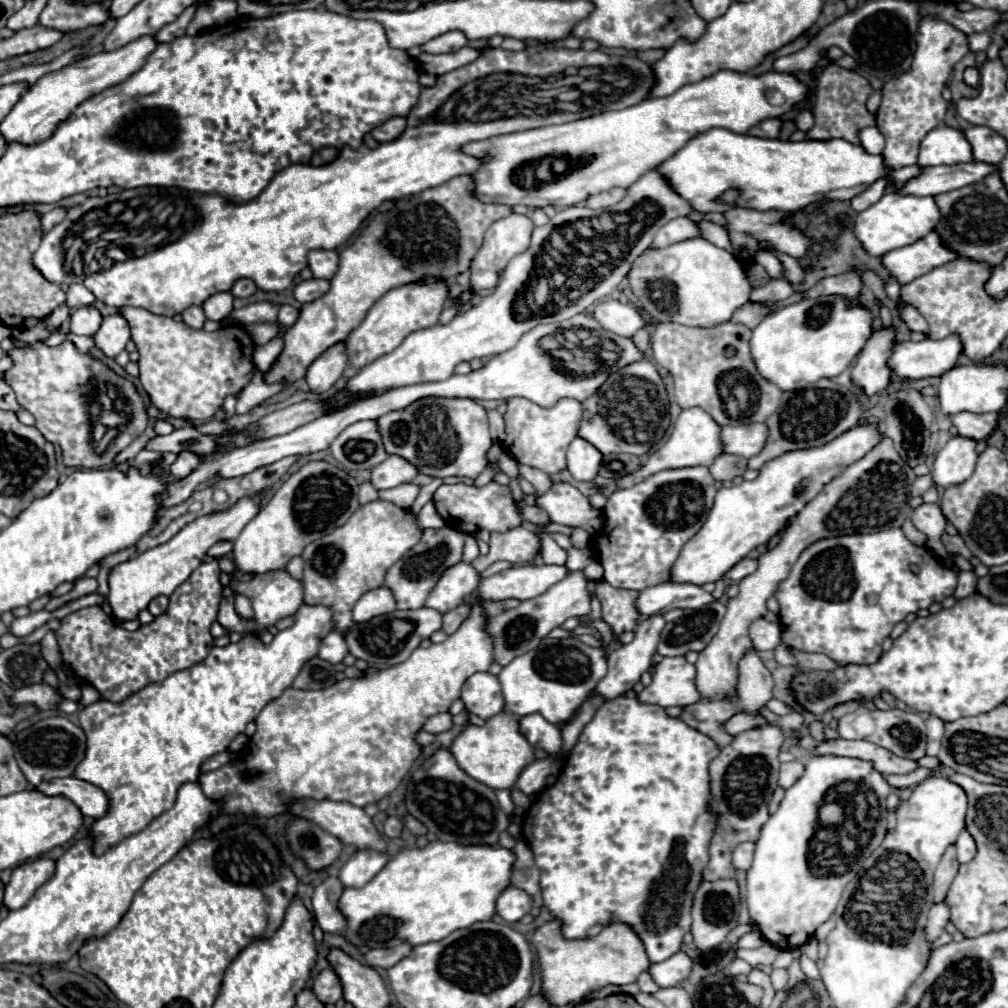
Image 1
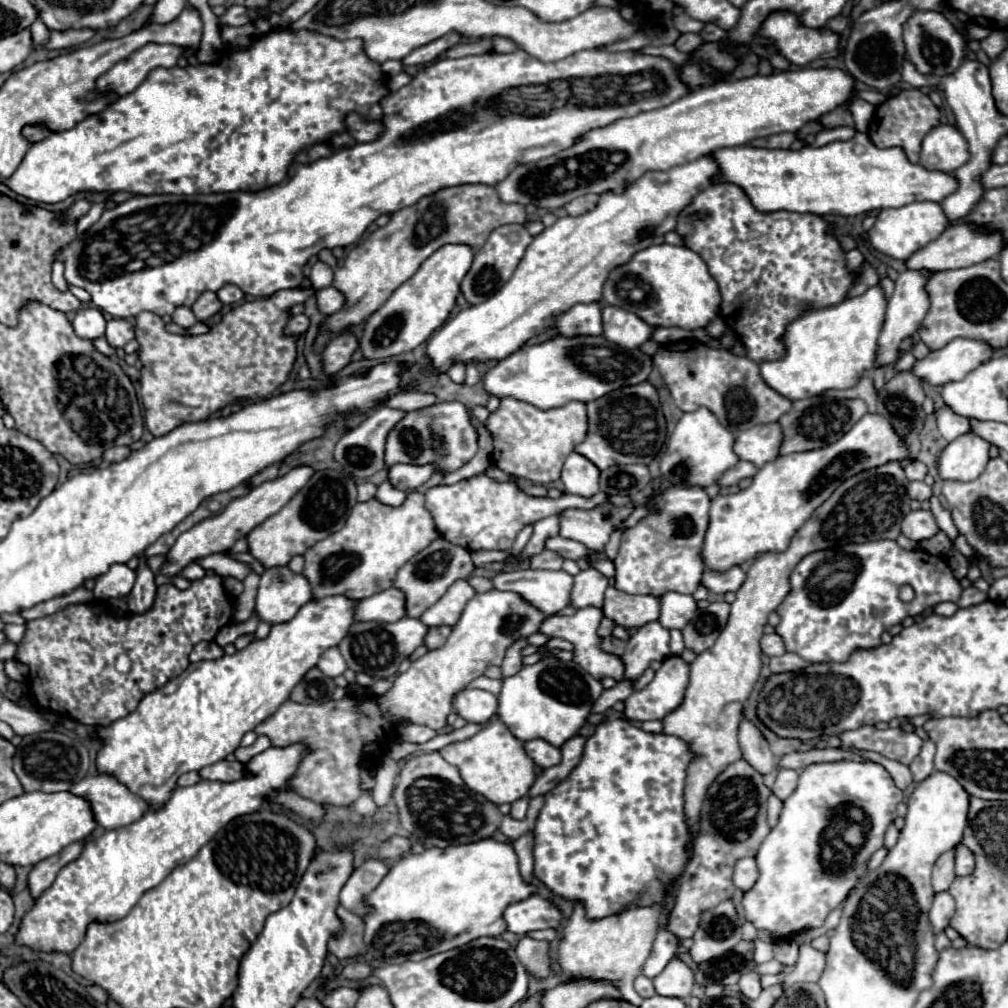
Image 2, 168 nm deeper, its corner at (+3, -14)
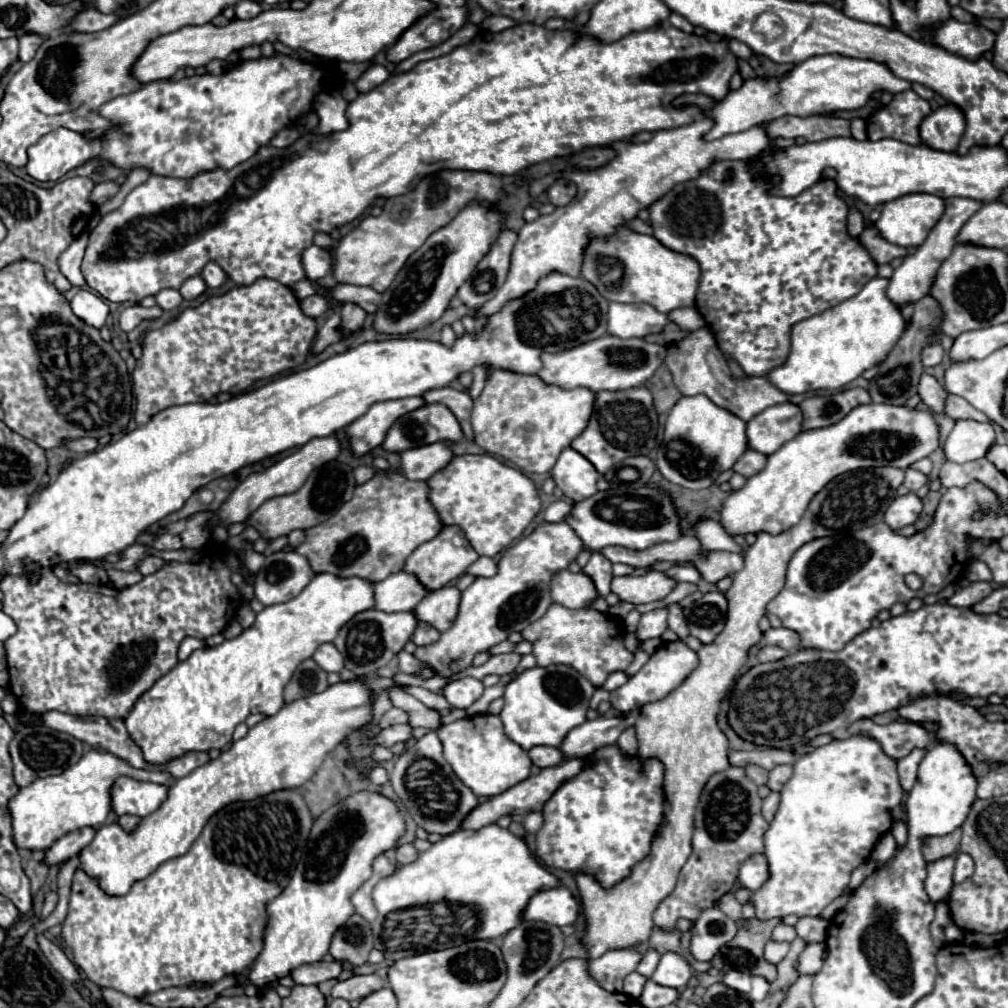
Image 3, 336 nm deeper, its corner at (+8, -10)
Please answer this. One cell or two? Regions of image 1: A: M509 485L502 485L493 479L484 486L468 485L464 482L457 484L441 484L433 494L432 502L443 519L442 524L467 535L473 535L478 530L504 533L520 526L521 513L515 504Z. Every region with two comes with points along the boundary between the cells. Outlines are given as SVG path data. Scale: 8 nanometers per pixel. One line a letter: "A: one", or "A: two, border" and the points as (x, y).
A: one

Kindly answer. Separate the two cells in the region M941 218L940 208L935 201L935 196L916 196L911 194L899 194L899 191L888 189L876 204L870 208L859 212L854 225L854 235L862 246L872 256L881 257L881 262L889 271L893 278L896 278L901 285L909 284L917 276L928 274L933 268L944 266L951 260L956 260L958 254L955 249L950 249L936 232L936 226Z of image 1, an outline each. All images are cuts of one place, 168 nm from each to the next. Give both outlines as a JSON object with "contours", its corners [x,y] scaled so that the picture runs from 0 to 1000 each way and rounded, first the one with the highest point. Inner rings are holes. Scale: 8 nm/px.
{"contours":[[[[881,188],[869,202],[851,211],[847,233],[860,250],[865,254],[874,255],[917,236],[929,227],[933,216],[933,206],[929,202],[928,194],[897,193],[892,192],[892,189]]],[[[927,227],[906,242],[876,252],[874,260],[884,274],[897,283],[949,255],[947,247],[940,246],[936,235]]]]}

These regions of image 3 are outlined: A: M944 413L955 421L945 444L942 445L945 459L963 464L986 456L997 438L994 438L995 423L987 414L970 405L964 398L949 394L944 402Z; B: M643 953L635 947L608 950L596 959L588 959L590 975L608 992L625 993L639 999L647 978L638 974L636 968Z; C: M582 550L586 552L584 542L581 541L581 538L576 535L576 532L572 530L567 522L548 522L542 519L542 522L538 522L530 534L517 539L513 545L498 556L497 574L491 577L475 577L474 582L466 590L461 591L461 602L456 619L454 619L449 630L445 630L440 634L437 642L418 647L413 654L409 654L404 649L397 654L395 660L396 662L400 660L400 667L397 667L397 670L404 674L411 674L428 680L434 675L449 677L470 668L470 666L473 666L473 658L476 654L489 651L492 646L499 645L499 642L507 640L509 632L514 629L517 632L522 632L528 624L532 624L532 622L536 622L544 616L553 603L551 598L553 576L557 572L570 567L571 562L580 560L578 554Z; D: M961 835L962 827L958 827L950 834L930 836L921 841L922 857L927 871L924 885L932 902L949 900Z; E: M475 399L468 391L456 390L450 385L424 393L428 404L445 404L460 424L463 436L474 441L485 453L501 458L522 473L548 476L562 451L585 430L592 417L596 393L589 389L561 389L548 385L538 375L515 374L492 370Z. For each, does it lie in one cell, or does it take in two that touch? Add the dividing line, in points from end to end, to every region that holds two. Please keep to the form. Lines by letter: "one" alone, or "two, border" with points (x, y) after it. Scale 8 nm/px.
A: two, border (955, 421), (962, 418), (990, 421)
B: two, border (634, 971), (622, 981), (623, 992)
C: two, border (415, 653), (415, 657), (422, 664), (427, 665), (435, 674)
D: two, border (956, 853), (949, 853), (946, 856), (938, 857), (926, 863)
E: two, border (473, 399), (470, 412), (473, 440)

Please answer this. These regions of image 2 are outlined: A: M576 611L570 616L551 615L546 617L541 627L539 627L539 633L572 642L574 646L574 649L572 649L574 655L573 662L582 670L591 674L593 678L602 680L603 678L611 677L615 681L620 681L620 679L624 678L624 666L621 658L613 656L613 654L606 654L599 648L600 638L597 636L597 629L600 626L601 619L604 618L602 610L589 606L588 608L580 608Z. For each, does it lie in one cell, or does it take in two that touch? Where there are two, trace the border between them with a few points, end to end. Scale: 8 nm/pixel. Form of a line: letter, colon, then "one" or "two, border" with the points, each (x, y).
A: one

